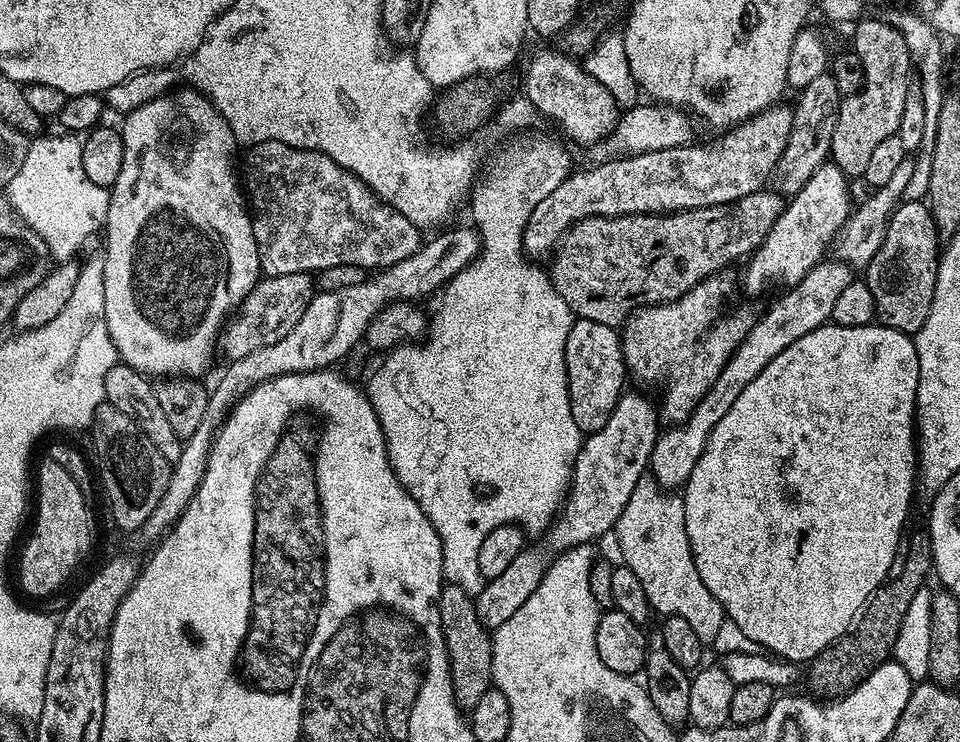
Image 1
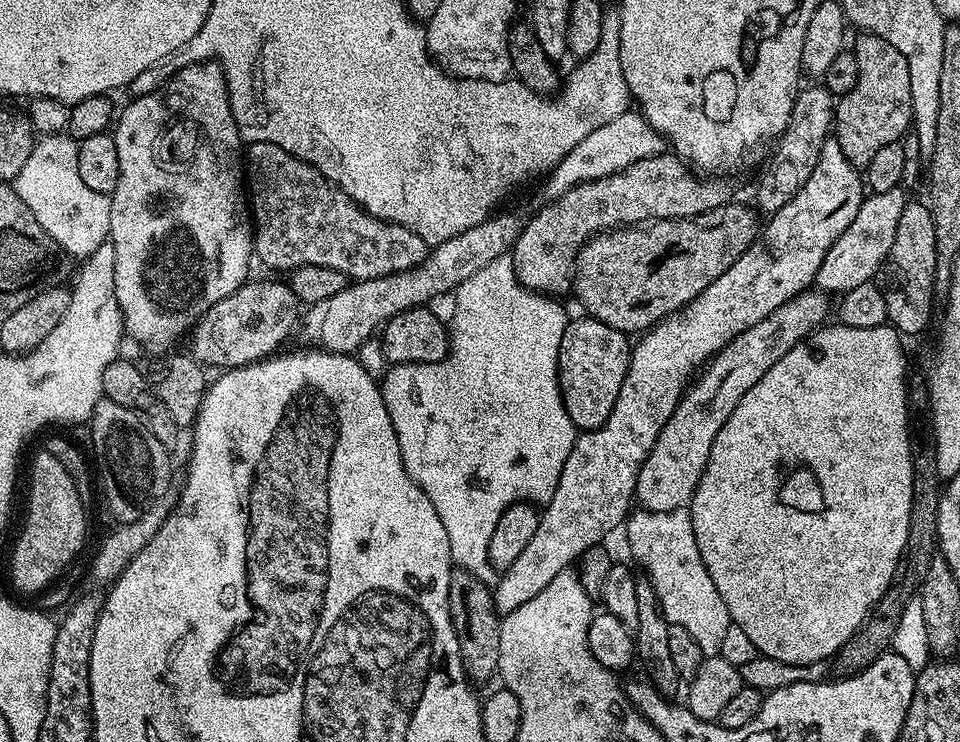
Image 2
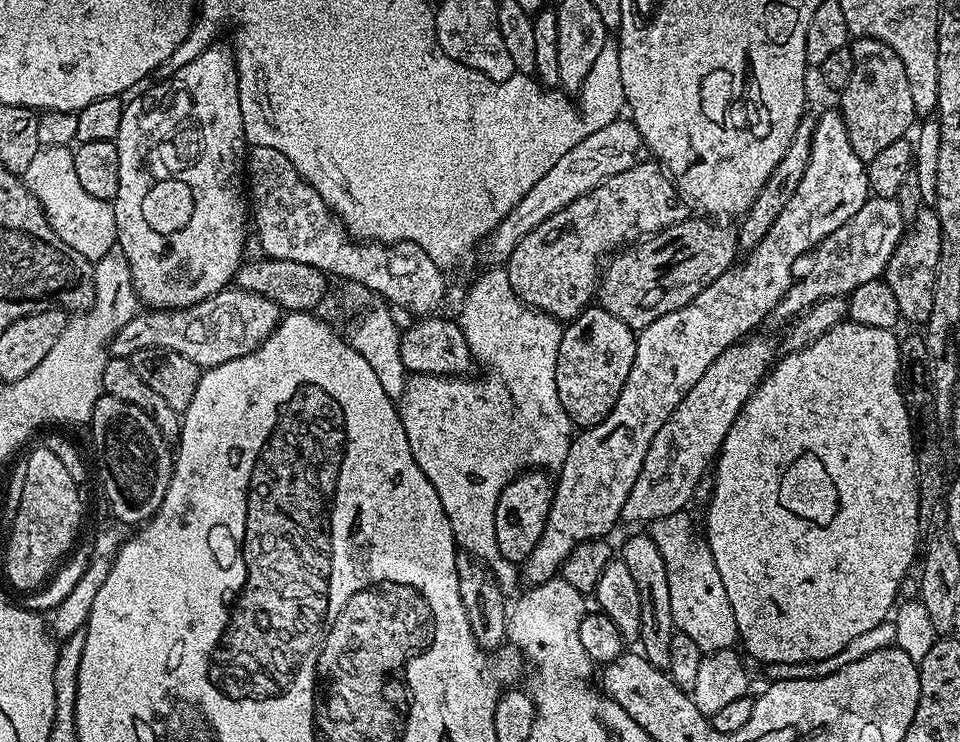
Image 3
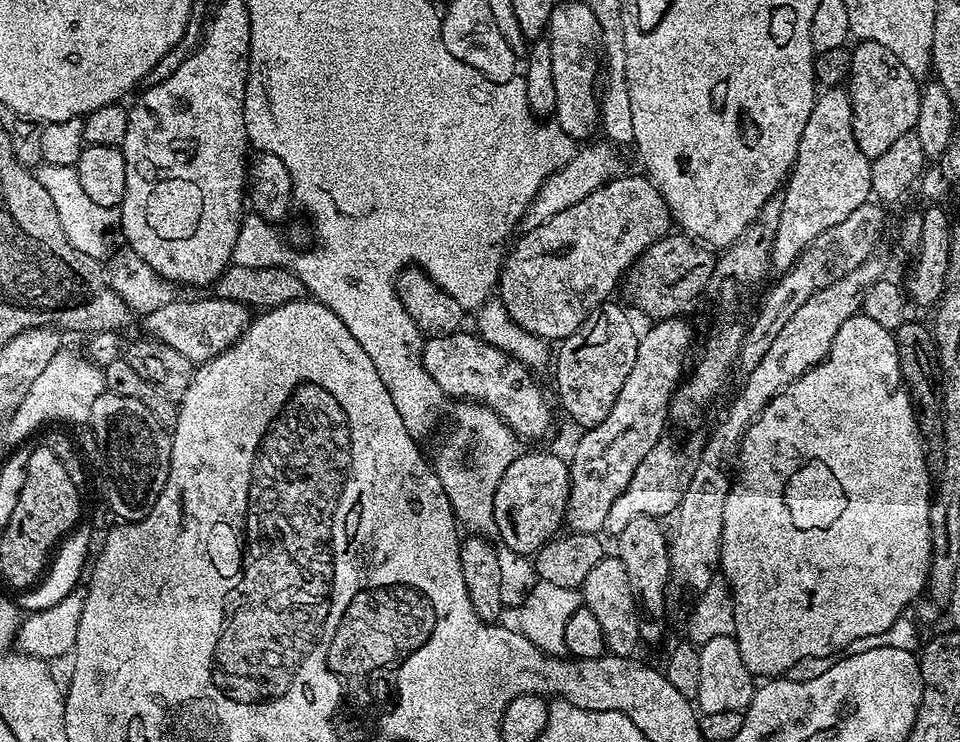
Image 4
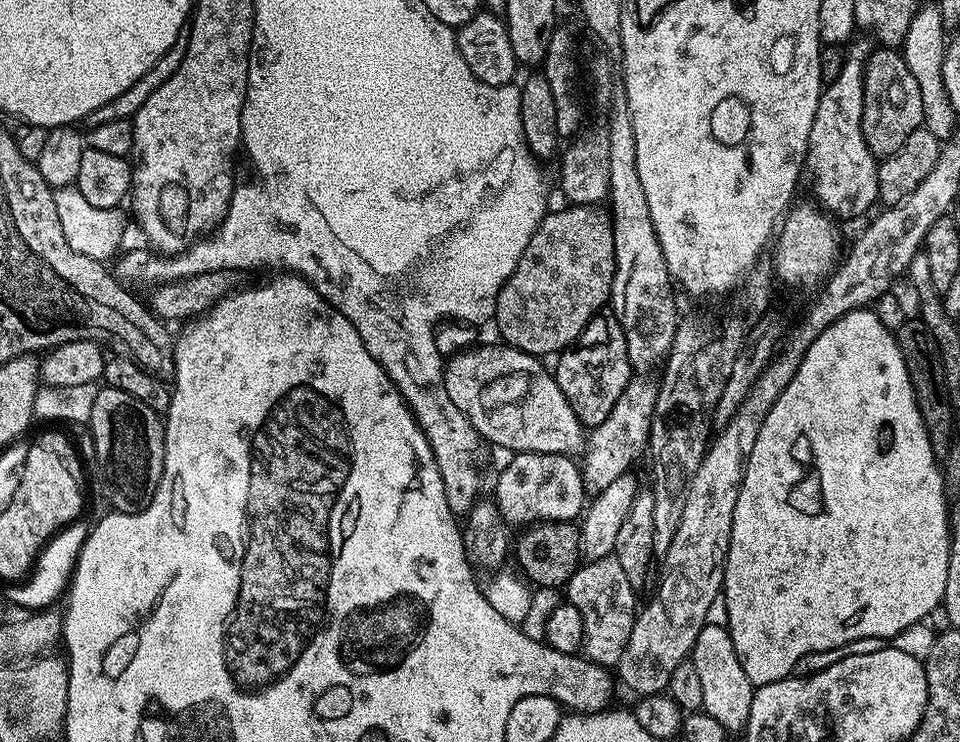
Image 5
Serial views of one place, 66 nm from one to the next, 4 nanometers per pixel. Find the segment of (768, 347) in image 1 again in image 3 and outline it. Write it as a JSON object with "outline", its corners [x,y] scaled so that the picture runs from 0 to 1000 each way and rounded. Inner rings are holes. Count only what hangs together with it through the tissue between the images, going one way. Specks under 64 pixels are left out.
{"outline":[[[783,450],[771,460],[770,464],[761,464],[744,488],[740,488],[740,499],[727,509],[727,515],[706,542],[706,547],[690,569],[690,580],[681,585],[677,596],[677,606],[673,606],[673,617],[669,623],[669,633],[665,639],[665,650],[660,650],[660,660],[652,671],[652,682],[646,694],[647,702],[671,701],[678,704],[690,698],[694,693],[714,689],[721,674],[721,667],[725,663],[725,656],[729,652],[729,646],[733,642],[733,635],[743,629],[744,621],[749,611],[752,596],[773,547],[786,528],[789,519],[800,504],[805,495],[806,480],[804,482],[804,464],[793,450]]]}

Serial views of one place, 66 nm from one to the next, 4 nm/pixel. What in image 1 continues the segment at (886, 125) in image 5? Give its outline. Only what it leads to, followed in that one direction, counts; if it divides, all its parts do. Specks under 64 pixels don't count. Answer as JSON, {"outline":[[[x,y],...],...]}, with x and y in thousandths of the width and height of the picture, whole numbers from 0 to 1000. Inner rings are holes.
{"outline":[[[924,26],[891,28],[892,44],[888,49],[886,69],[896,84],[900,111],[893,124],[878,131],[873,148],[873,164],[869,164],[866,220],[871,221],[884,240],[899,239],[908,205],[922,186],[939,177],[942,150],[946,146],[946,123],[952,119],[952,88],[944,62],[944,51]]]}

